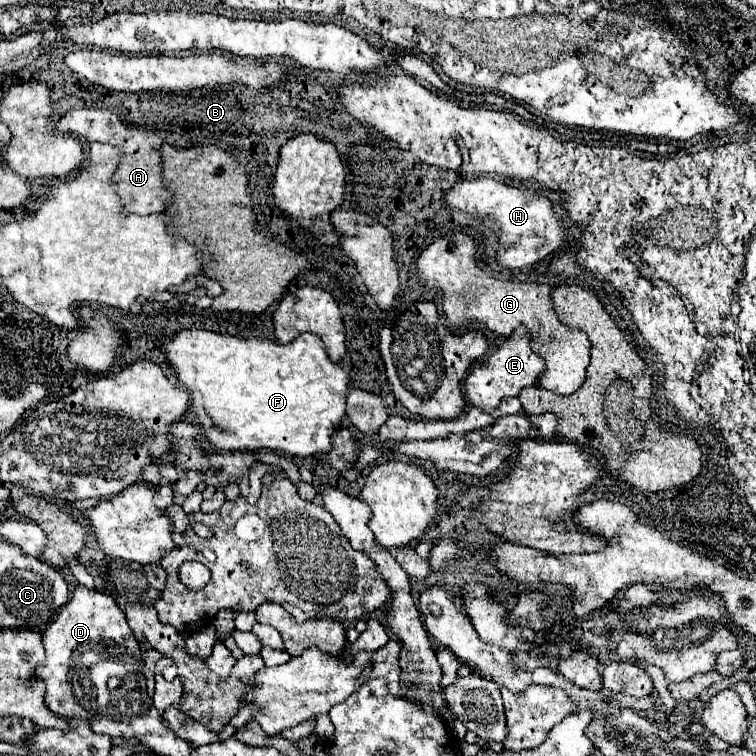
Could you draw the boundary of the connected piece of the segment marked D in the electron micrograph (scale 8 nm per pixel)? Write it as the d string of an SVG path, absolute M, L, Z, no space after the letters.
M78 585L72 599L60 609L54 623L42 633L42 645L46 651L46 661L38 665L36 677L40 677L46 685L44 703L48 709L64 719L82 717L84 721L92 723L98 703L94 699L96 691L90 691L84 685L88 679L90 669L84 665L86 653L98 653L104 649L100 645L138 645L132 629L126 623L124 611L116 605L116 601L102 591L90 591L84 585Z

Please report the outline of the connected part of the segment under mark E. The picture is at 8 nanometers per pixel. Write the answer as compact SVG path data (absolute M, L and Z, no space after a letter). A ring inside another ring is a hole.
M524 325L516 327L512 337L508 337L494 353L492 357L486 357L486 361L480 365L474 365L464 381L464 395L468 403L474 407L480 407L484 411L492 411L500 405L502 397L518 397L520 391L528 385L536 385L538 375L544 371L544 361L532 351L530 347L530 333Z

